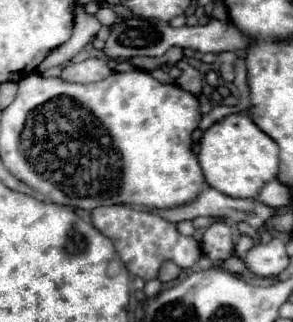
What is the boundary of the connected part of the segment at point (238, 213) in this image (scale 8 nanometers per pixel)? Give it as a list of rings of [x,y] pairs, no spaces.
[[[204,189],[194,201],[186,203],[186,205],[180,205],[180,207],[170,207],[170,209],[148,209],[150,213],[158,213],[162,219],[166,221],[172,221],[172,223],[178,223],[178,221],[192,221],[196,217],[224,217],[224,219],[230,219],[230,221],[246,221],[248,225],[252,225],[254,229],[262,227],[266,223],[266,219],[272,215],[272,207],[268,205],[262,205],[258,203],[256,199],[236,199],[236,197],[228,197],[216,189]]]

